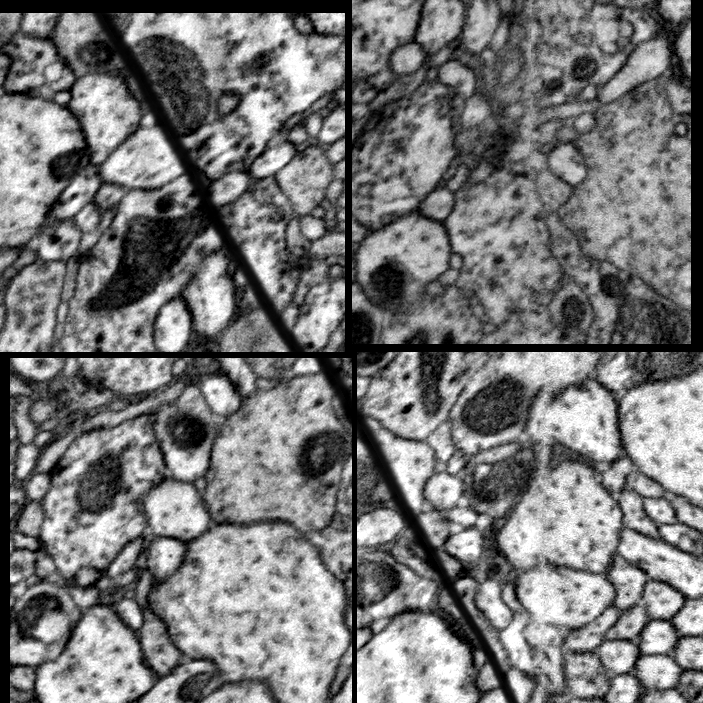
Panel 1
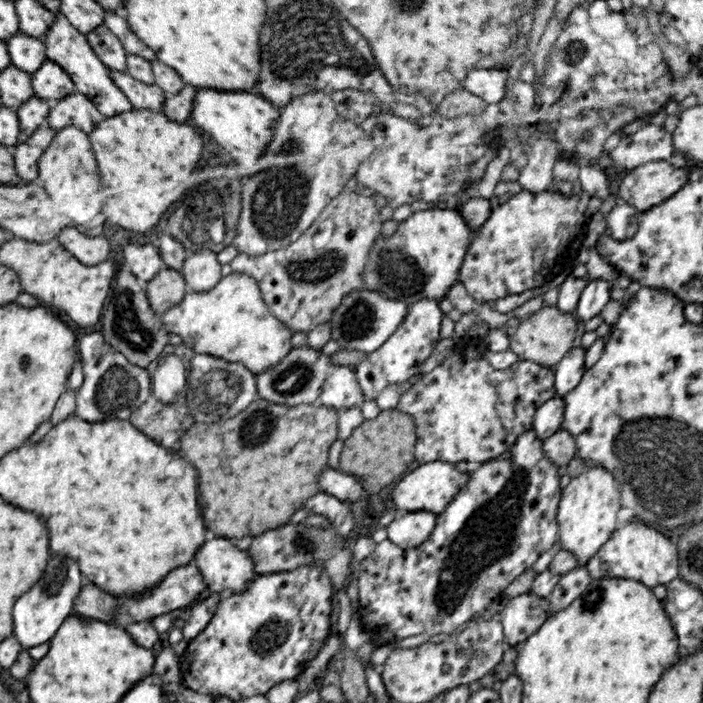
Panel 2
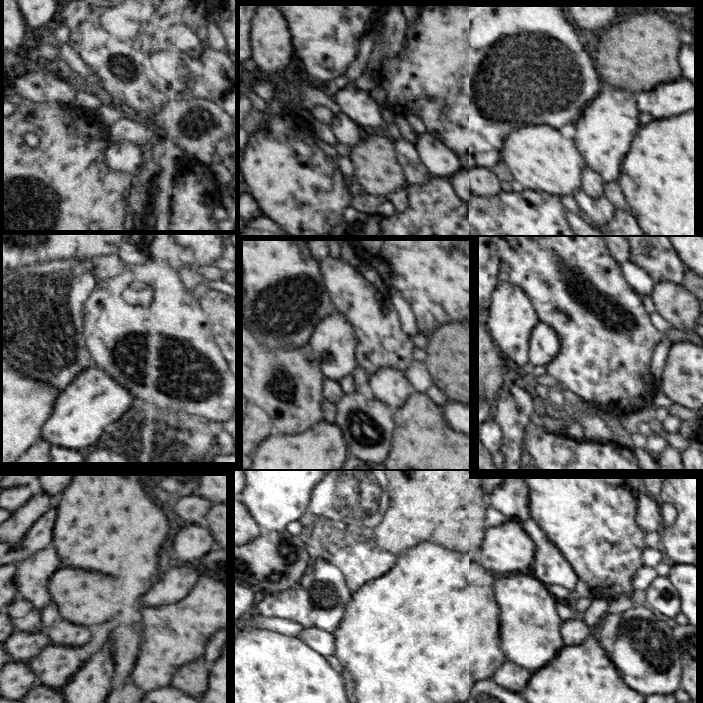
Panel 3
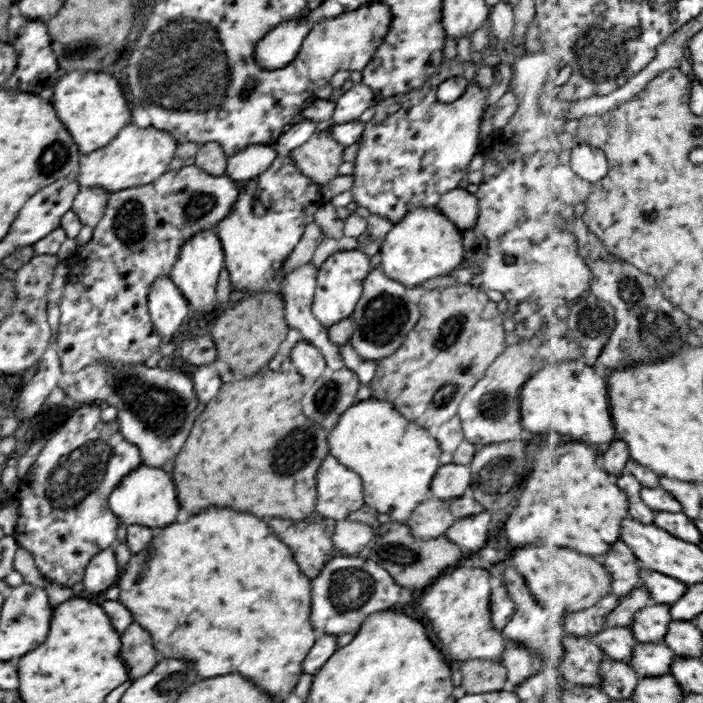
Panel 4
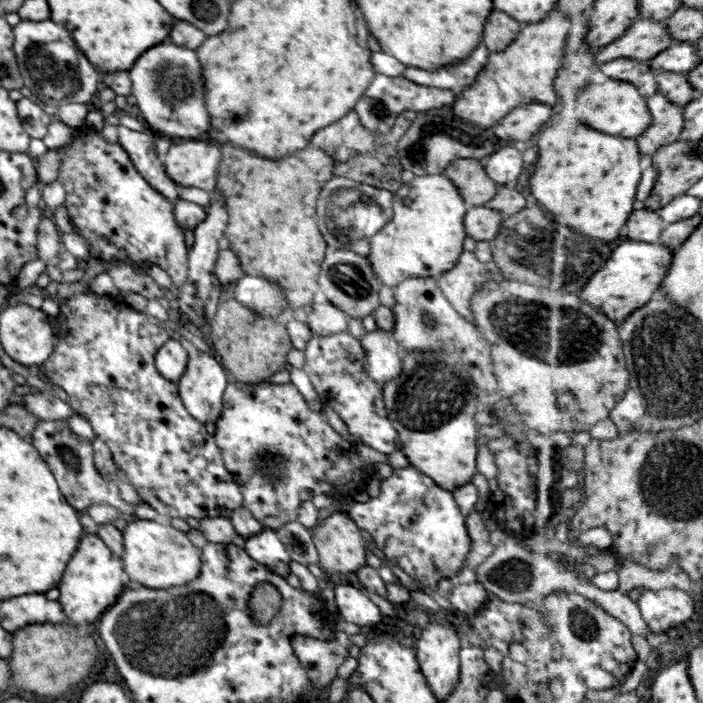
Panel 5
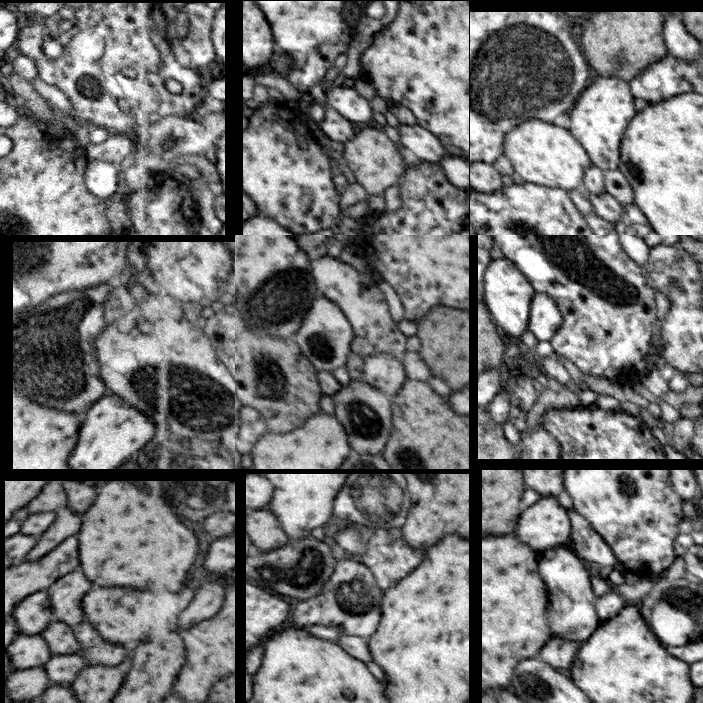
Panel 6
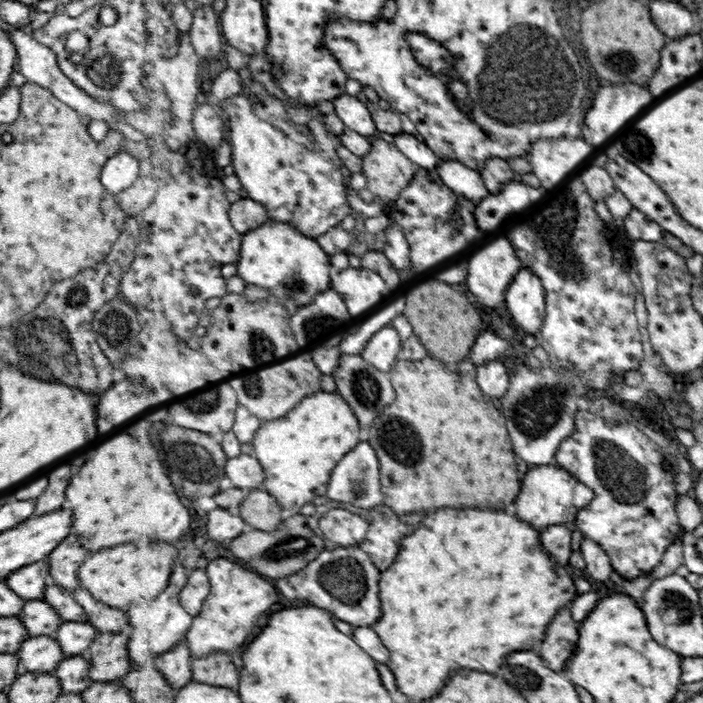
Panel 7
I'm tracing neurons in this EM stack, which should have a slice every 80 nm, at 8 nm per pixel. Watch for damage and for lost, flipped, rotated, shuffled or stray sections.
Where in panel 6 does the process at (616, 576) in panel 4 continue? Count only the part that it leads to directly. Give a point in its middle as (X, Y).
(65, 596)

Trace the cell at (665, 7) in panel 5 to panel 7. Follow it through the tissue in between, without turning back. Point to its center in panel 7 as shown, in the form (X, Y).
(110, 702)

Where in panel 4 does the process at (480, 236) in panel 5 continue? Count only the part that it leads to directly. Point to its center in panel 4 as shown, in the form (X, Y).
(449, 480)

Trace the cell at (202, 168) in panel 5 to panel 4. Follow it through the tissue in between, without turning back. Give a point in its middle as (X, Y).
(144, 498)

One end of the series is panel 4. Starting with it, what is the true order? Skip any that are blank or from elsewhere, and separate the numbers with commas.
4, 7, 1, 2, 6, 3, 5

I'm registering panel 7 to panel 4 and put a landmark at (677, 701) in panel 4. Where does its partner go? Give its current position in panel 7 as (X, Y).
(21, 694)

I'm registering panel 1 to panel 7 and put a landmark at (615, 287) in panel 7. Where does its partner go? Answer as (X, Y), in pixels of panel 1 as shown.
(85, 305)

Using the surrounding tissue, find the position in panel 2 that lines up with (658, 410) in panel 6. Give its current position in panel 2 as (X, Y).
(338, 656)

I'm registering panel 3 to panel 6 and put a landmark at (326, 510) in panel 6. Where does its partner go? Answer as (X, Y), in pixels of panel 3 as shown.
(304, 504)

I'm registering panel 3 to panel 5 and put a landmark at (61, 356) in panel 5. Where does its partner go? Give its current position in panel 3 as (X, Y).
(652, 350)

